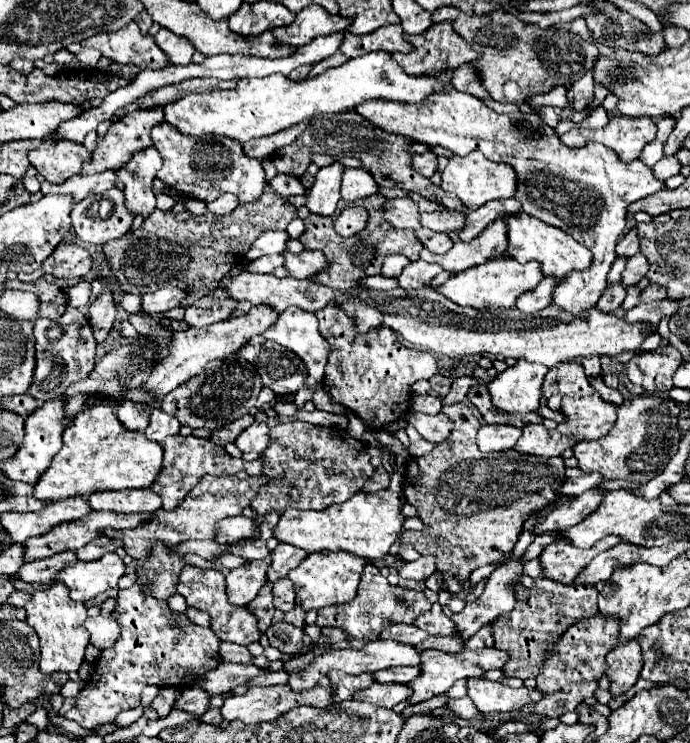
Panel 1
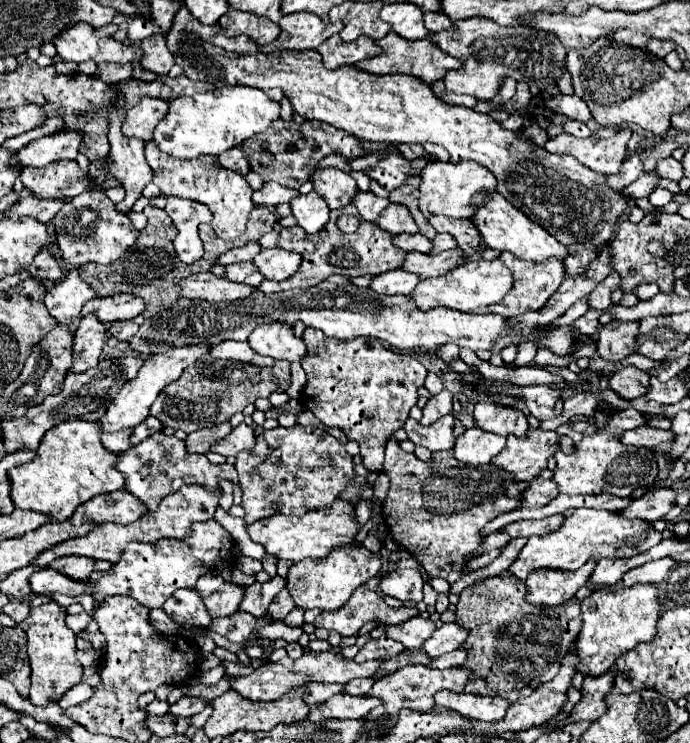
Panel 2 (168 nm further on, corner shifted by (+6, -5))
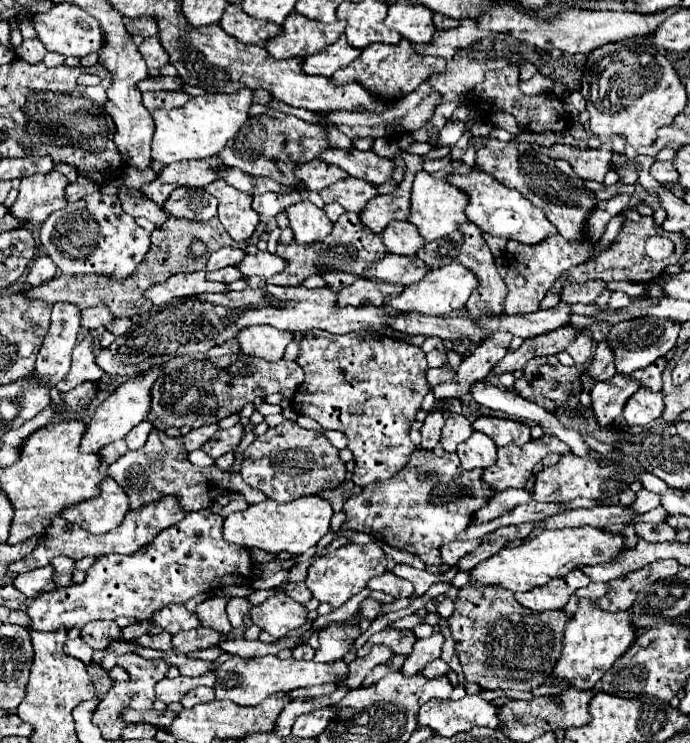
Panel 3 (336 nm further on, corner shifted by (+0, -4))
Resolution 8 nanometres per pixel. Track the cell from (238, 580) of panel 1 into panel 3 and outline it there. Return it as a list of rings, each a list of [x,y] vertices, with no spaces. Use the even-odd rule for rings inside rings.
[[[212,596],[212,598],[204,600],[202,604],[198,604],[196,614],[198,614],[202,626],[228,634],[232,630],[232,624],[226,614],[226,604],[228,604],[226,596]]]

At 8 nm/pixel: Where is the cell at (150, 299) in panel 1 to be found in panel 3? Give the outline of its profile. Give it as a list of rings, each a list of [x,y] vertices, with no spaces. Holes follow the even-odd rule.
[[[102,302],[98,306],[82,310],[82,326],[86,330],[96,330],[96,328],[108,326],[112,320],[114,320],[114,316],[110,314],[110,310],[106,310],[106,306],[102,306]]]

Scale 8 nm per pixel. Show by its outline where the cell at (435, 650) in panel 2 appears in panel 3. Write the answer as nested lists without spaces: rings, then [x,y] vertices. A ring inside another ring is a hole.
[[[434,632],[430,638],[424,638],[424,640],[418,640],[414,644],[414,650],[408,654],[404,666],[402,666],[402,672],[404,674],[418,674],[422,672],[422,668],[426,664],[430,664],[432,660],[440,658],[442,654],[442,646],[444,646],[444,636],[442,632]]]

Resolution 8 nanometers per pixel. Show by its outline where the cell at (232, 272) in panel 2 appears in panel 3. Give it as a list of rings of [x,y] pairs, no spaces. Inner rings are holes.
[[[226,266],[226,268],[222,268],[222,270],[208,272],[208,278],[210,278],[210,280],[216,280],[216,282],[226,282],[226,284],[230,284],[230,282],[234,282],[234,280],[244,278],[244,274],[242,274],[236,266]]]

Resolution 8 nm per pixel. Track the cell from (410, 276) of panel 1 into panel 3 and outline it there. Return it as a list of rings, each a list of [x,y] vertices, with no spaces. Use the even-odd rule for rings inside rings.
[[[356,278],[354,284],[346,286],[344,290],[338,292],[338,304],[340,306],[362,306],[362,304],[372,304],[372,306],[384,306],[384,300],[388,296],[398,296],[402,294],[406,286],[402,284],[388,284],[388,282],[368,282],[366,278]]]

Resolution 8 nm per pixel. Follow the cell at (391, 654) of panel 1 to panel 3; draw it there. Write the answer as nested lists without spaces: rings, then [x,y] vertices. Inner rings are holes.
[[[262,656],[262,658],[230,658],[218,670],[216,682],[216,698],[232,700],[240,706],[258,706],[268,696],[276,692],[290,692],[294,688],[308,688],[326,682],[342,682],[348,676],[348,664],[344,660],[338,662],[314,662],[314,660],[280,660],[276,656]]]

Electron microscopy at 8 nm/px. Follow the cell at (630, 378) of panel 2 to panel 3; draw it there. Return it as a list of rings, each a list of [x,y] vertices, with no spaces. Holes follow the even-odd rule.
[[[614,374],[612,380],[598,382],[592,388],[592,410],[600,422],[600,426],[610,426],[614,418],[622,414],[622,406],[626,406],[626,398],[640,390],[638,382],[634,382],[626,374]]]

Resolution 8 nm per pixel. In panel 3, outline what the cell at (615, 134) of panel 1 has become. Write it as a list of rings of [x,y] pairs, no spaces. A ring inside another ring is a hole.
[[[556,144],[550,148],[544,148],[544,154],[550,158],[562,158],[572,164],[574,172],[580,178],[586,180],[598,180],[602,182],[606,172],[610,170],[608,166],[612,164],[612,150],[602,146],[602,148],[574,148],[566,144]]]

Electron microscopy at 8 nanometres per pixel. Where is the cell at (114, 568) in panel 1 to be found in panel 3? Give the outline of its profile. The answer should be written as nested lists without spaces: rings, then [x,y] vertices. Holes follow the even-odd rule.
[[[44,566],[44,568],[36,568],[24,574],[18,574],[14,578],[14,586],[26,594],[28,598],[36,598],[38,594],[44,592],[44,588],[52,582],[54,578],[54,568],[52,566]]]

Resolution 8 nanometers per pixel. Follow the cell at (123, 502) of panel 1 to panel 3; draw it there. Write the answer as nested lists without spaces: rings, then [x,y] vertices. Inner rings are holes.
[[[106,478],[102,482],[100,496],[66,508],[62,516],[92,534],[104,534],[114,530],[128,510],[128,498],[122,486],[118,486],[112,478]]]

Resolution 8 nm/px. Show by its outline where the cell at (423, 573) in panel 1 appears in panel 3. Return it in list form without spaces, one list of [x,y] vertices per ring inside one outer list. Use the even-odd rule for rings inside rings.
[[[386,572],[386,574],[378,576],[378,578],[372,578],[368,582],[368,588],[370,590],[382,590],[384,594],[392,596],[394,600],[398,600],[398,598],[410,598],[414,594],[414,586],[408,580],[398,578],[392,572]]]

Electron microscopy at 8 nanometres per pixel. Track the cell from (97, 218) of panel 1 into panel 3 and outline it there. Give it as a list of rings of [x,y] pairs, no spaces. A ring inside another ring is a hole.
[[[102,192],[88,194],[76,202],[68,202],[66,208],[50,214],[50,218],[42,222],[40,240],[48,256],[64,274],[106,274],[112,278],[128,278],[150,248],[150,234],[122,210],[118,196],[108,196]]]

